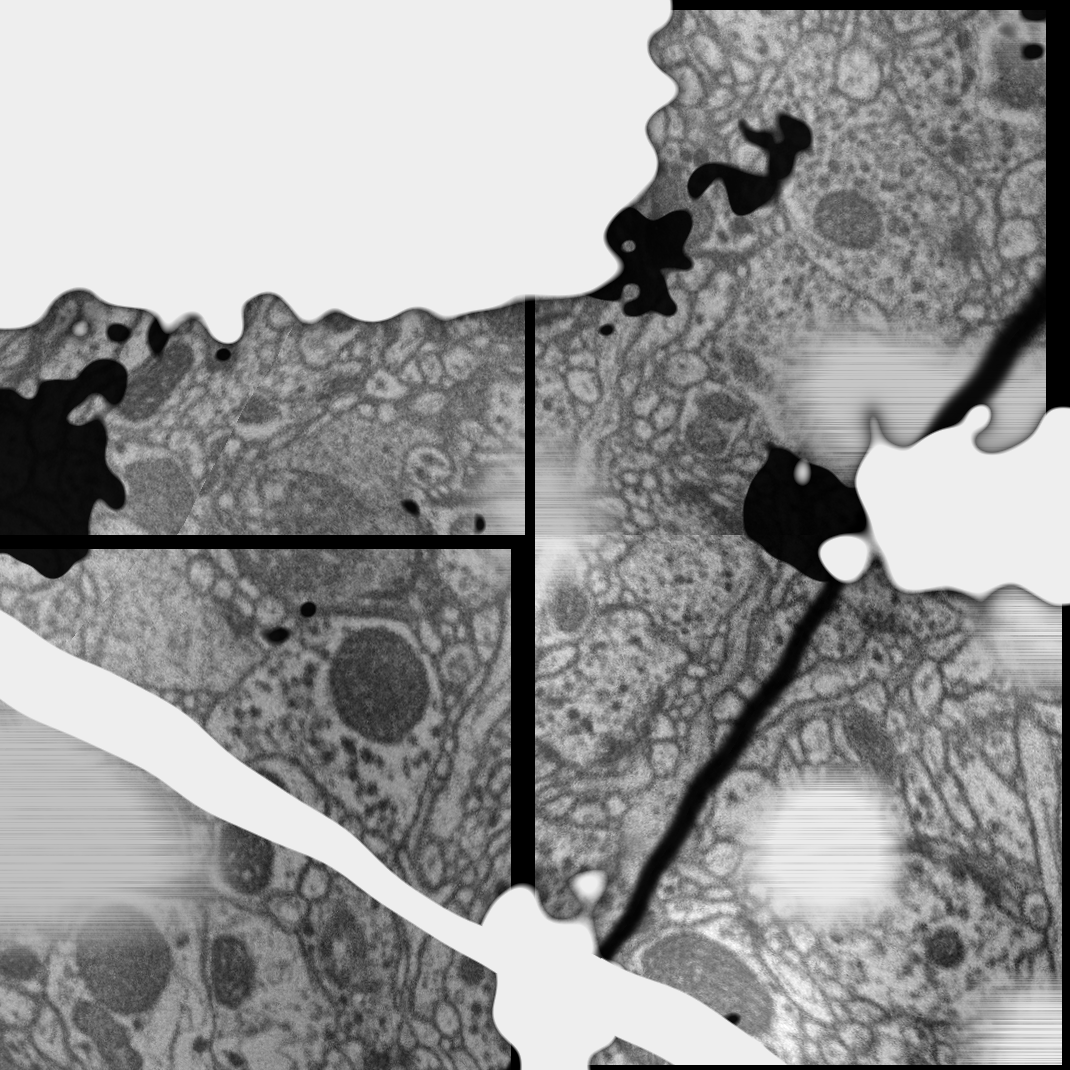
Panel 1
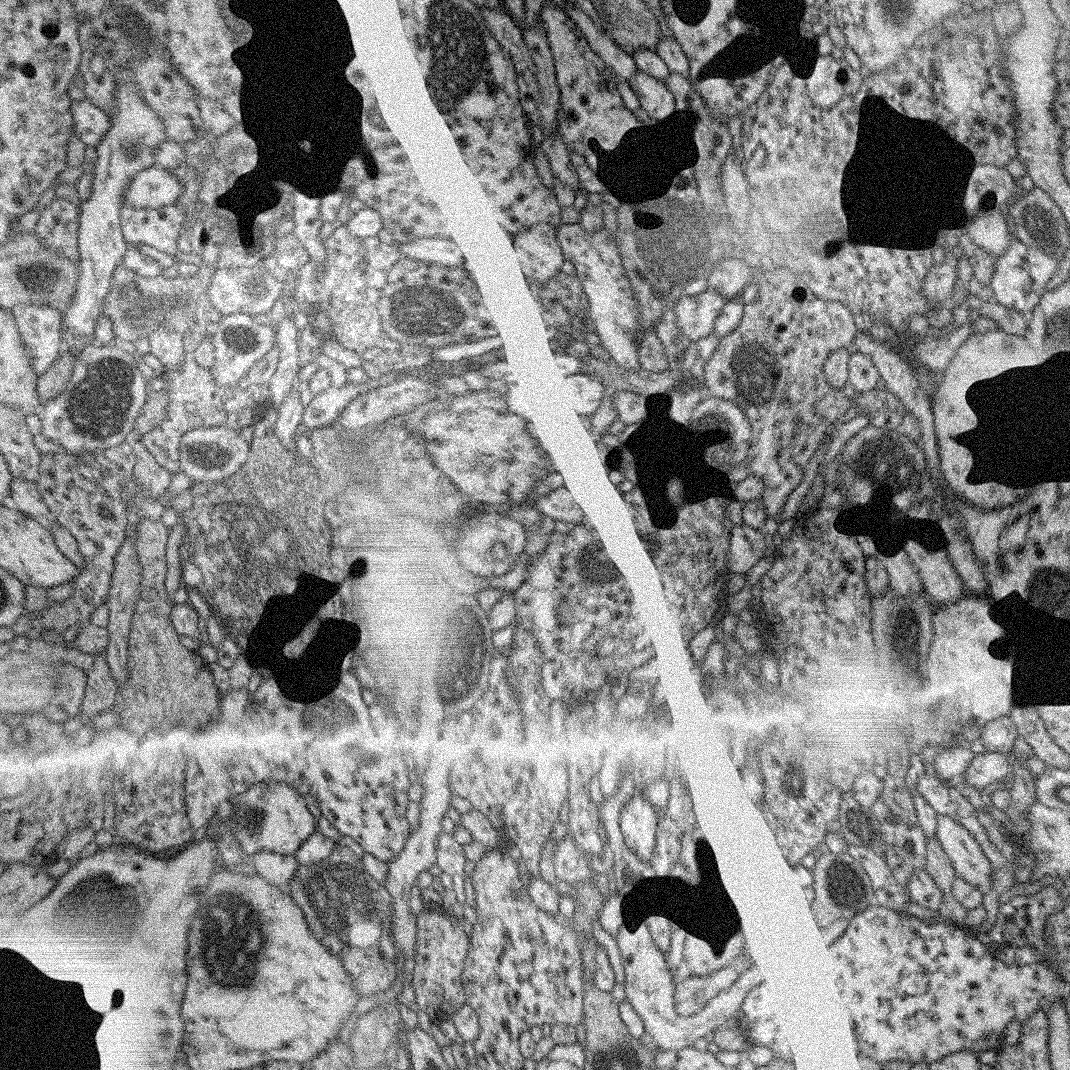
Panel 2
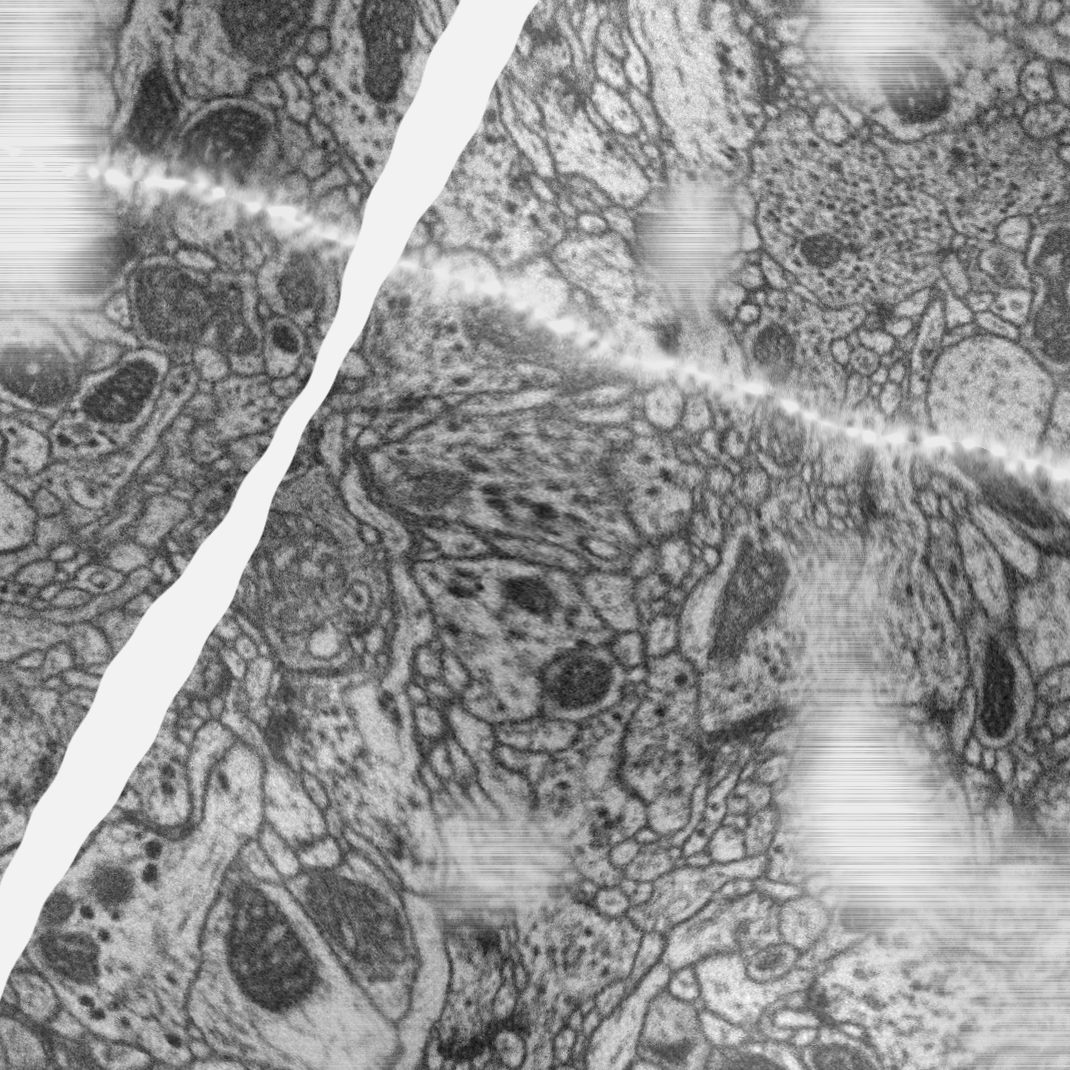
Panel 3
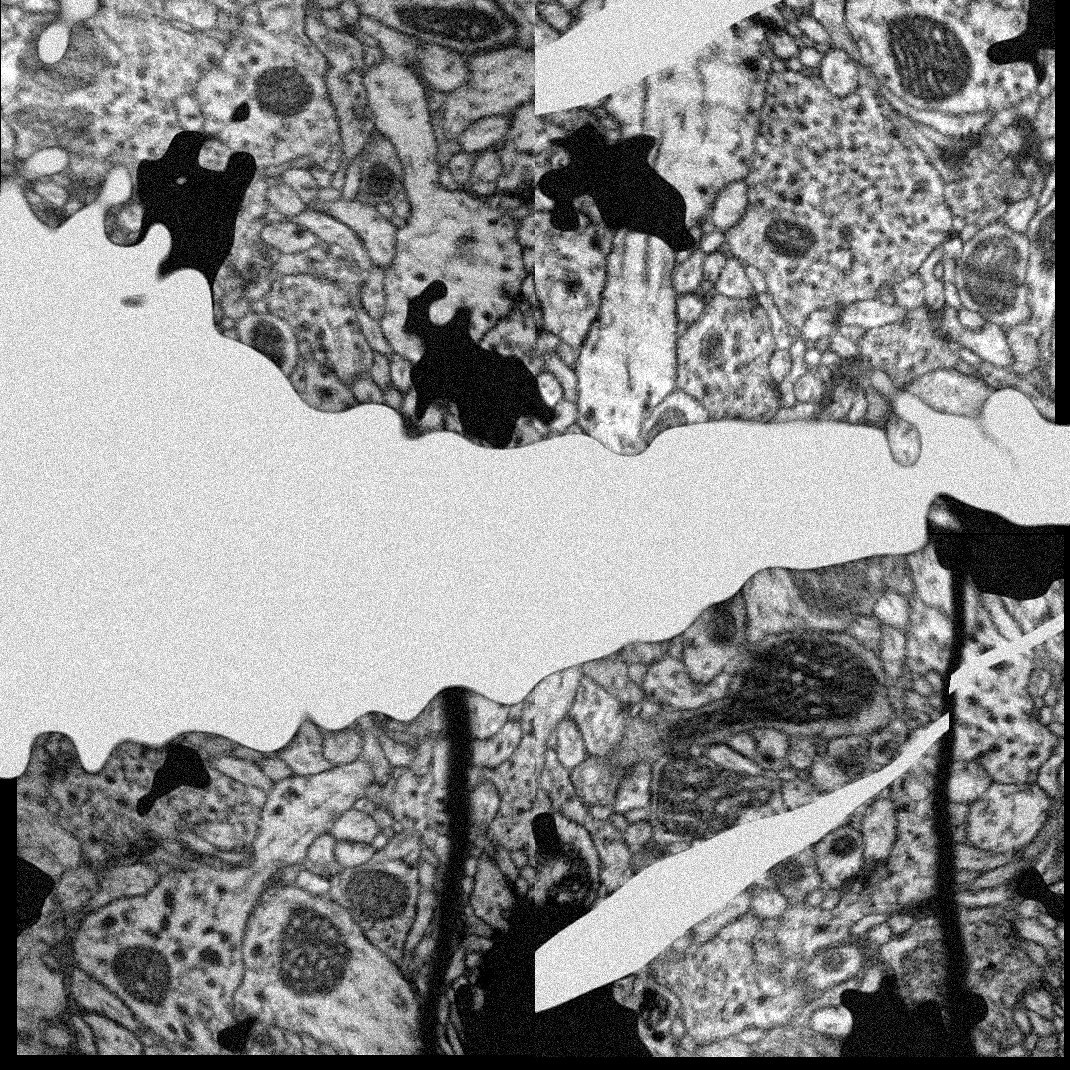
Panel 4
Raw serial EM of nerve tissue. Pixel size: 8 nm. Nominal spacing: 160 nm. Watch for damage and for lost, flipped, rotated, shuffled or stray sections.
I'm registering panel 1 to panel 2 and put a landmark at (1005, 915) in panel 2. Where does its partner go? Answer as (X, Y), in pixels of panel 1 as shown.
(1007, 857)

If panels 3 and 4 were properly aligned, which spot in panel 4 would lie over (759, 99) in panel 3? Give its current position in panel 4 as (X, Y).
(769, 60)

